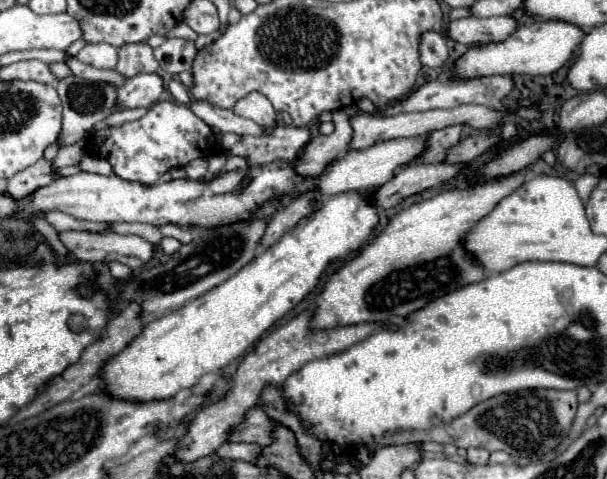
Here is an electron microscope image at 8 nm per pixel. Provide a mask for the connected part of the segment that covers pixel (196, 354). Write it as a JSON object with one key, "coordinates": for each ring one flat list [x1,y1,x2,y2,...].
{"coordinates":[[374,190,366,192,342,192,324,202,324,206,296,224,294,230,284,234,280,242,260,252,244,270,234,274,228,282,212,288,208,294,194,298,186,306,150,320,144,324,140,336,136,336,116,358,110,358,102,366,106,390,112,390,116,398,132,398,132,402,148,402,148,398,174,398,182,390,190,390,204,374,228,366,240,358,268,328,294,310,320,282,322,272,330,262,356,254,378,226,378,212,372,202]]}

